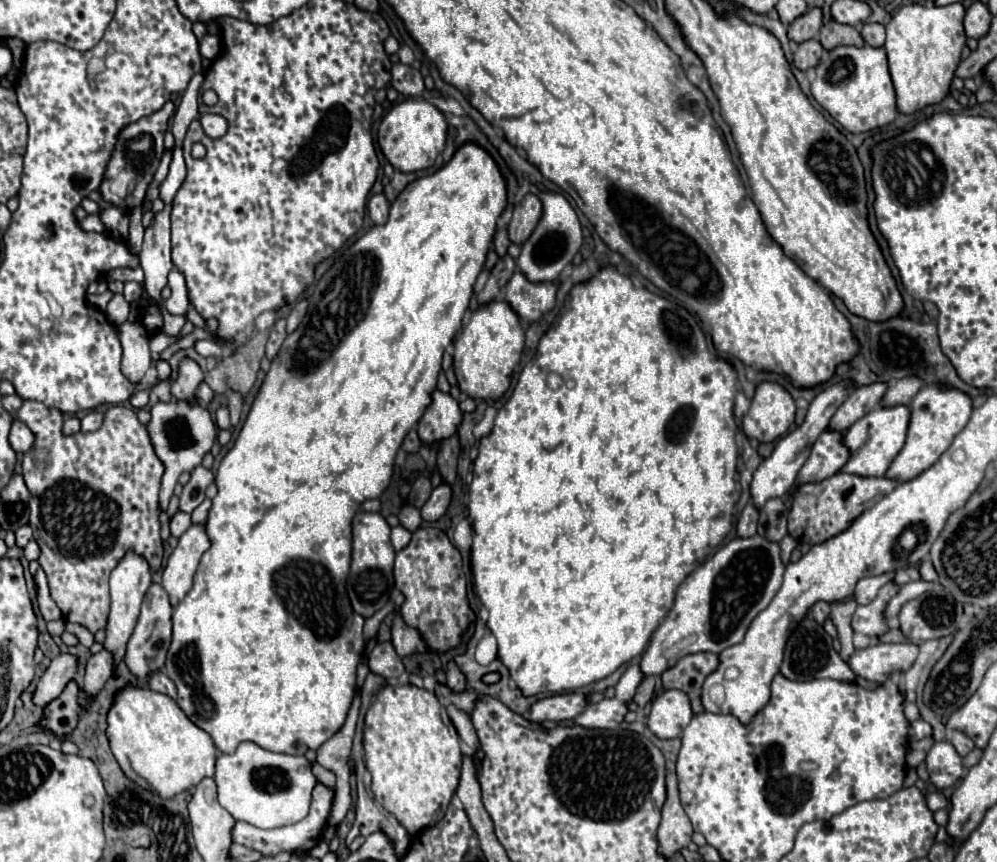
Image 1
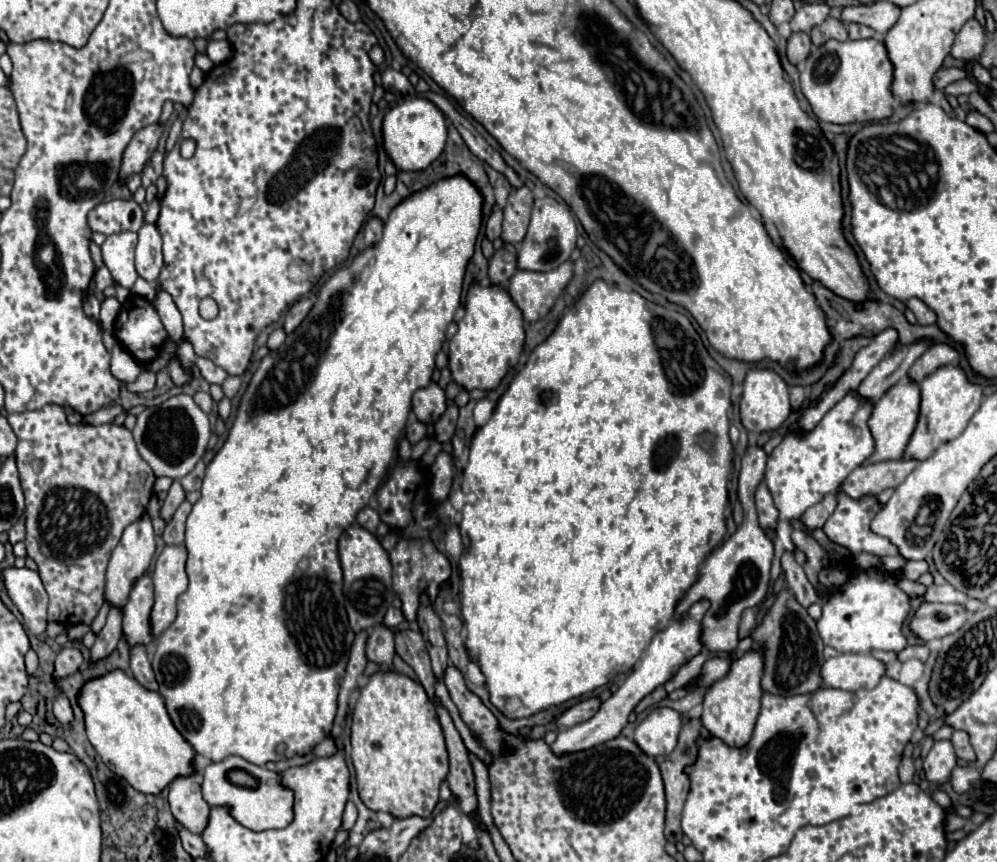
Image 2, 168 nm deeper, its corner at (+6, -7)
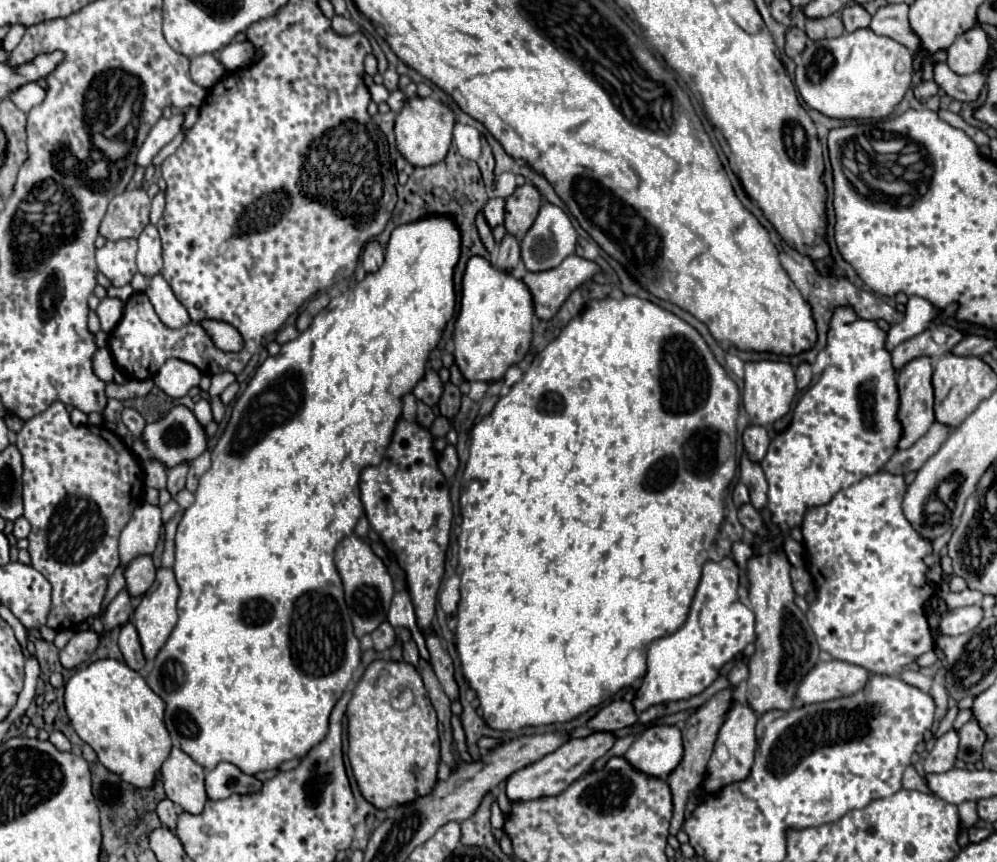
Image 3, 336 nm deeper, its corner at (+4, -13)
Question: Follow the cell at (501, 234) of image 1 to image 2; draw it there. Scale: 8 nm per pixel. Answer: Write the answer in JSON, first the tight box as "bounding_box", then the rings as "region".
{"bounding_box":[486,204,502,240],"region":[[[494,204],[492,208],[492,214],[488,216],[488,222],[486,222],[486,236],[490,240],[498,238],[502,232],[502,208],[498,204]]]}

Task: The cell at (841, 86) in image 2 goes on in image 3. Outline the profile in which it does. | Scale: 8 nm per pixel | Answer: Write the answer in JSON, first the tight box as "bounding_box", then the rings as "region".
{"bounding_box":[796,30,912,120],"region":[[[856,30],[852,34],[842,34],[838,38],[824,38],[818,42],[808,42],[806,50],[796,58],[796,86],[804,102],[824,116],[838,120],[854,118],[888,118],[892,110],[900,104],[906,90],[912,84],[912,54],[902,44],[892,38],[876,36],[872,30]]]}

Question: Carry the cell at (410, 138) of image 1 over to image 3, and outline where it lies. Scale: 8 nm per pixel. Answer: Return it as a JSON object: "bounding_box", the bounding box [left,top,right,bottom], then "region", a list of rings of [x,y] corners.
{"bounding_box":[396,98,454,168],"region":[[[410,98],[406,100],[402,112],[396,116],[396,146],[404,160],[408,160],[414,168],[426,168],[442,162],[442,158],[448,154],[448,148],[452,144],[452,128],[454,128],[454,112],[432,100],[432,98]]]}

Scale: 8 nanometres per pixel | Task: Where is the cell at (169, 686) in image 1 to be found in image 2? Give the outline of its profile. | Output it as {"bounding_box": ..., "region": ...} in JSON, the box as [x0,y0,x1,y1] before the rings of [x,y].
{"bounding_box":[130,644,158,690],"region":[[[136,644],[130,648],[130,670],[132,670],[132,676],[140,684],[144,684],[144,688],[158,690],[158,684],[150,666],[150,658],[148,658],[148,648],[144,644]]]}

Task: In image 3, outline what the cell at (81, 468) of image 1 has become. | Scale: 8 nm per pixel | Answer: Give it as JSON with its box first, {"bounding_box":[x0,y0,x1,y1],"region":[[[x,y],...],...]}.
{"bounding_box":[16,402,146,632],"region":[[[54,402],[46,412],[24,422],[16,434],[16,446],[24,460],[24,518],[32,526],[28,552],[32,566],[52,584],[52,608],[46,624],[56,632],[76,630],[82,622],[90,622],[98,616],[108,578],[120,564],[118,536],[146,496],[142,464],[122,438],[108,428],[92,424],[74,426],[62,402]]]}

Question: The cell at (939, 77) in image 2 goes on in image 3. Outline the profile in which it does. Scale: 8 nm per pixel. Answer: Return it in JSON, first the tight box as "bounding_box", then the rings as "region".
{"bounding_box":[914,80,940,98],"region":[[[926,80],[926,82],[920,82],[916,88],[914,88],[914,94],[916,94],[916,98],[930,98],[930,96],[934,96],[934,94],[938,94],[938,90],[940,90],[940,86],[934,82],[934,80]]]}

